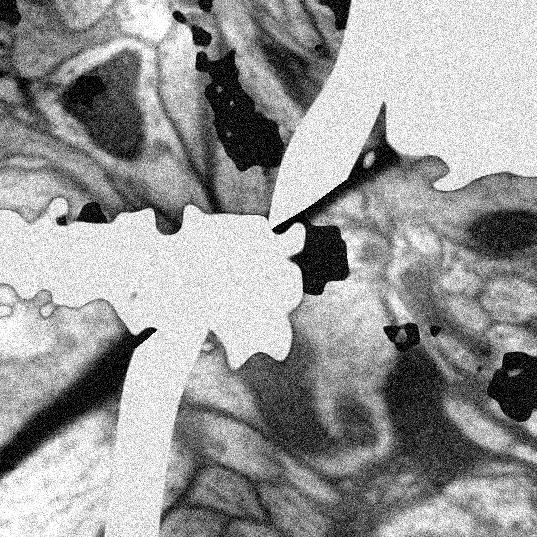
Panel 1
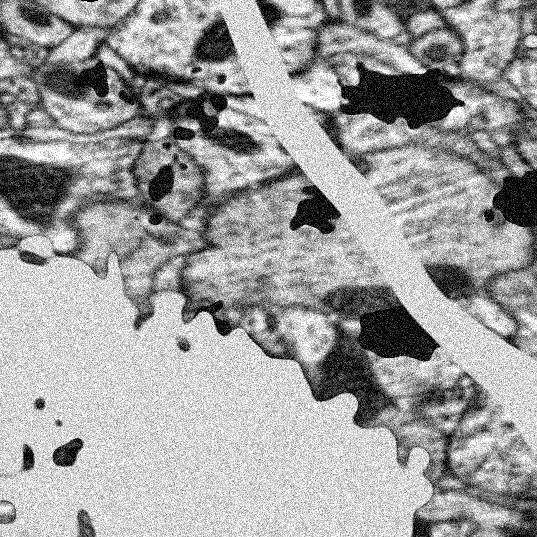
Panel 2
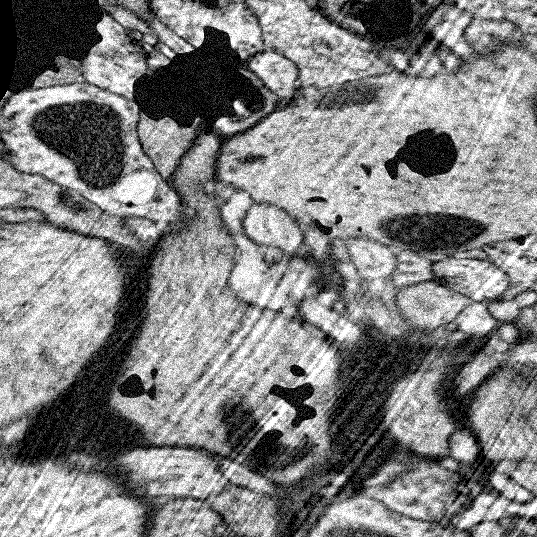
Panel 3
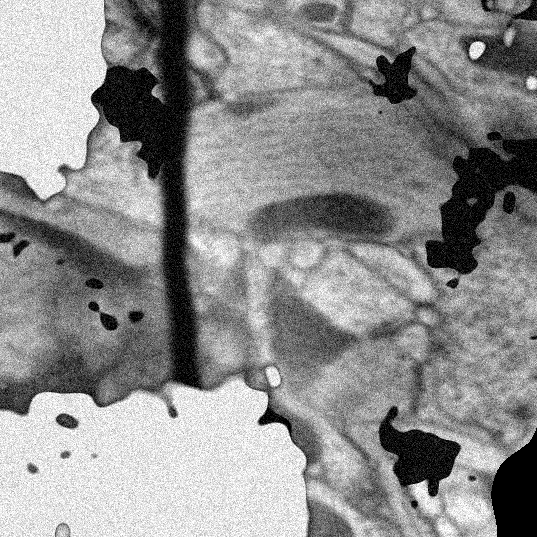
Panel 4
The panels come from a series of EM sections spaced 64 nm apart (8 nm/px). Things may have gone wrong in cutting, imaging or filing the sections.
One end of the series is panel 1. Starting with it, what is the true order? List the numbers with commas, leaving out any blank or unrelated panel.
1, 3, 4, 2

